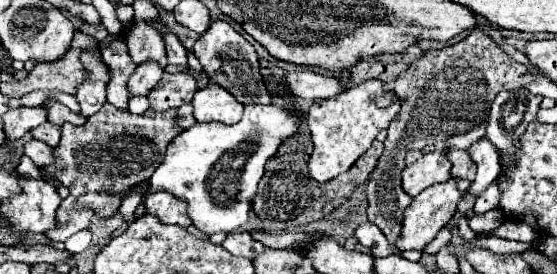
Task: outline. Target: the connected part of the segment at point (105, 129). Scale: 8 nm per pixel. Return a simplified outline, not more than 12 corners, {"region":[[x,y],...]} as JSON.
{"region":[[106,103],[64,123],[56,163],[40,171],[70,197],[46,237],[88,229],[72,209],[90,191],[148,181],[180,129]]}

